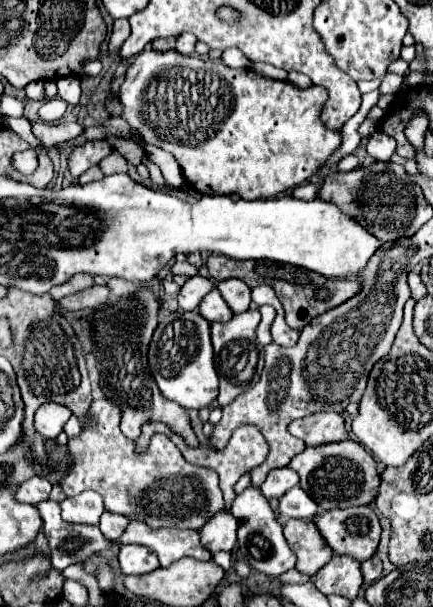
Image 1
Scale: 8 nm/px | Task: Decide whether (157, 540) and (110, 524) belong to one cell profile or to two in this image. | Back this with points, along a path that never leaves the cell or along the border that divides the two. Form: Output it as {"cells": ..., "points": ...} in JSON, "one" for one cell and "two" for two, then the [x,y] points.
{"cells":"two","points":[[116,542],[116,540],[119,540],[121,538],[121,535],[125,532],[127,525],[129,525],[130,523],[130,520]]}

